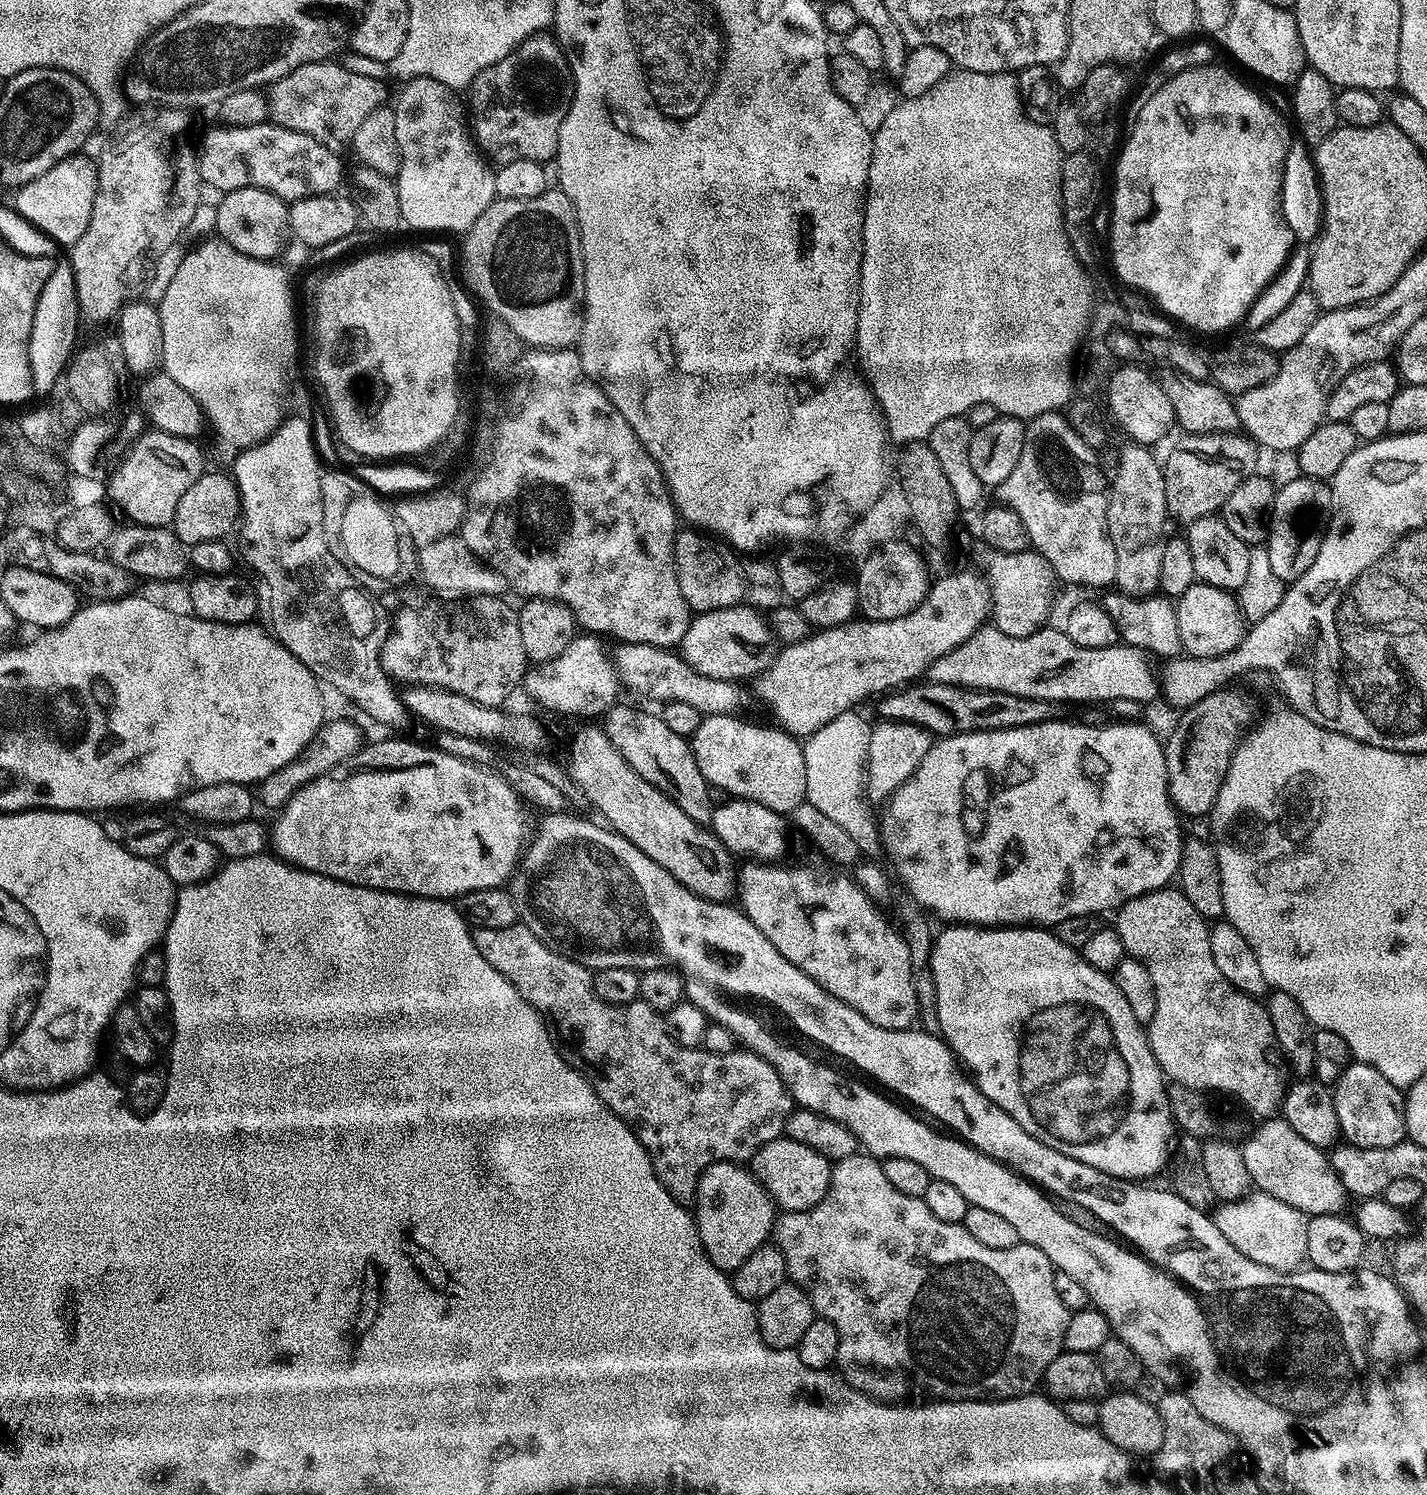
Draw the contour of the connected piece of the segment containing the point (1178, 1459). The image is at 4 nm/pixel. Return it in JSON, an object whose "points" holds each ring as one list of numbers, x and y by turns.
{"points":[[1170,1390,1158,1402,1156,1409,1160,1411,1164,1437,1162,1446,1154,1457,1156,1468,1168,1476,1204,1476,1215,1473,1216,1467,1233,1459,1232,1451,1237,1451,1236,1439,1222,1426,1214,1426,1214,1422,1206,1422,1202,1414,1198,1414,1194,1402,1186,1398,1183,1390]]}

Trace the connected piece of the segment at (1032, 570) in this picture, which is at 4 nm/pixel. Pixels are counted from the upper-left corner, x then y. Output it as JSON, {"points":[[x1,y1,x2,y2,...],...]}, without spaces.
{"points":[[976,542,972,548,972,560,988,582,990,620,995,628,1002,630,1002,634,1010,634,1010,638,1026,638,1049,623,1052,595,1056,592,1058,581,1050,562,1046,562,1040,552,1029,550,1006,554,988,544]]}

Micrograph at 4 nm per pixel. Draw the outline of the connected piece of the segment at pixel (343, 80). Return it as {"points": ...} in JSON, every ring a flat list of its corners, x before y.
{"points":[[340,62,303,64,267,89,268,120,277,128,310,134,310,138,336,150,339,144,351,145,358,126,385,103,384,87,385,81,352,74]]}

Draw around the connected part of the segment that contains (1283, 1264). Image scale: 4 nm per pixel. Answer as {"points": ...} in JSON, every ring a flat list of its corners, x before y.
{"points":[[1261,1191,1249,1193,1241,1200,1227,1201,1219,1208,1214,1214,1219,1230,1252,1262,1279,1272,1293,1272,1305,1261,1306,1226,1310,1218,1304,1212]]}

